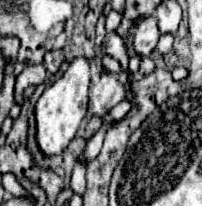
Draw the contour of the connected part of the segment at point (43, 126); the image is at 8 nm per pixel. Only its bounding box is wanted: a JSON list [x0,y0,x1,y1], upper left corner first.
[34,57,90,155]

